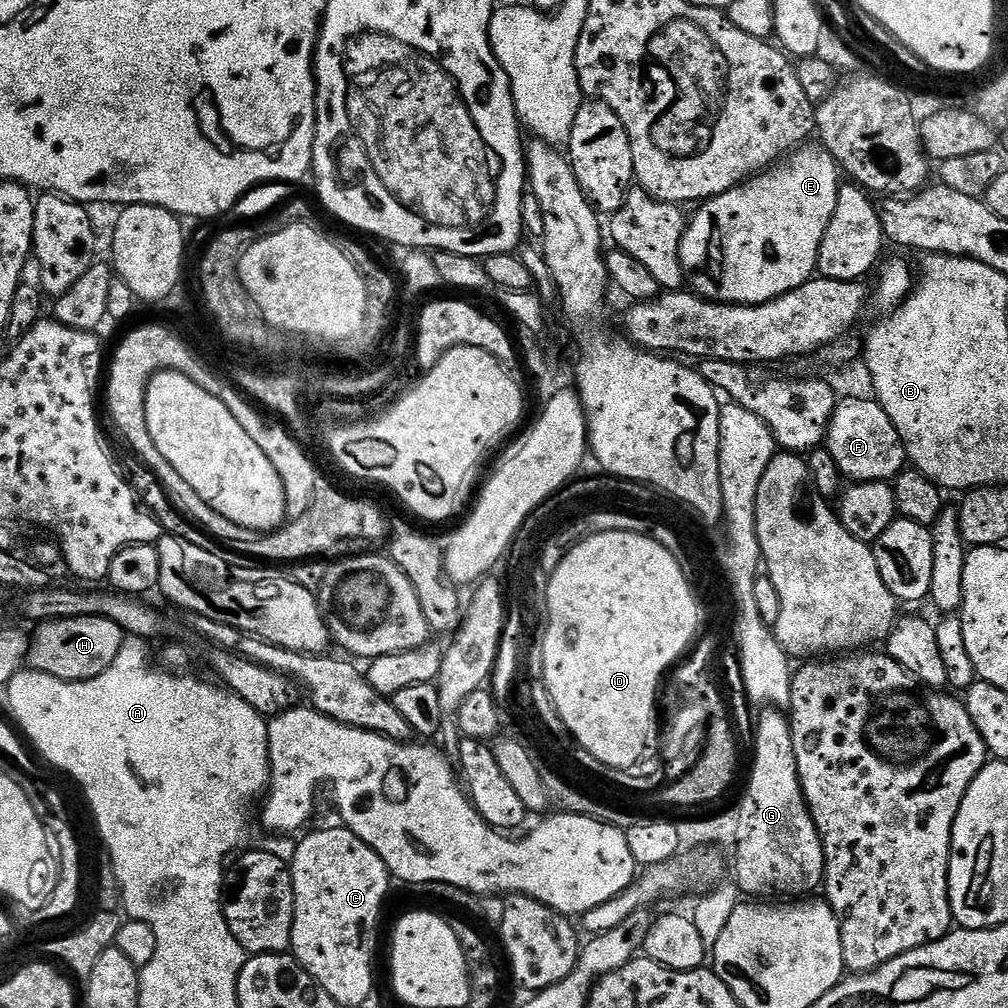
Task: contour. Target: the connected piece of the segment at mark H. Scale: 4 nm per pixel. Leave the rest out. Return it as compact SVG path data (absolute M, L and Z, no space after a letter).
M75 616L72 619L39 623L29 641L27 667L64 681L89 680L109 668L126 644L126 634L116 622L101 616Z

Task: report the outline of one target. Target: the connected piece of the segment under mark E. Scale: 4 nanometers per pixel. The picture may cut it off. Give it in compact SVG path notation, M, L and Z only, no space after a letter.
M801 146L776 161L767 170L747 179L735 188L724 192L720 196L713 196L711 200L703 201L696 212L696 217L687 221L684 237L680 243L680 265L684 271L687 287L697 296L706 300L716 301L717 304L765 304L798 286L813 279L818 262L818 250L822 246L822 238L826 234L826 226L830 226L830 218L834 218L834 206L838 206L838 194L842 183L842 172L836 159L822 146L808 148Z

